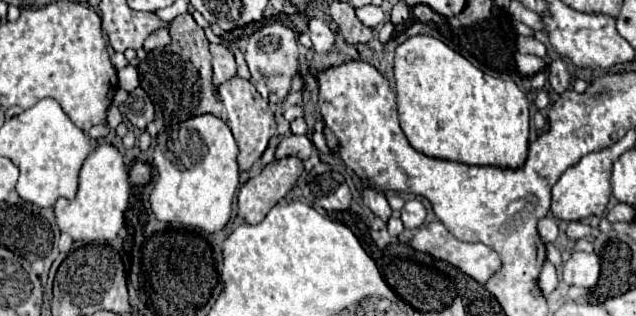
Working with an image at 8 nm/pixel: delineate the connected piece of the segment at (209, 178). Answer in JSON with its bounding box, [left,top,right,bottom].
[149,114,239,234]

